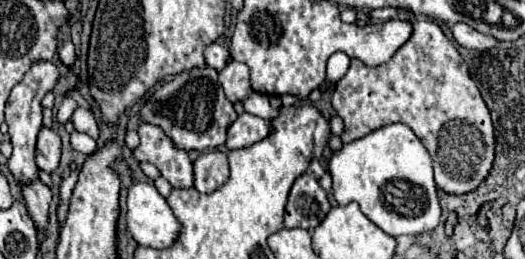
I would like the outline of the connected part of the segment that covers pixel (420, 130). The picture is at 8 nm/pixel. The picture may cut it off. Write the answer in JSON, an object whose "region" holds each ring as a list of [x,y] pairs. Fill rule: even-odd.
{"region":[[[412,20],[412,36],[408,42],[378,68],[370,68],[362,60],[354,58],[346,76],[334,84],[332,106],[344,120],[344,132],[340,136],[342,142],[354,142],[394,122],[406,124],[430,152],[434,164],[434,180],[442,192],[466,194],[478,188],[478,184],[488,176],[494,160],[494,128],[490,110],[486,108],[480,90],[470,78],[466,62],[452,46],[452,42],[442,34],[440,26],[432,20]]]}

